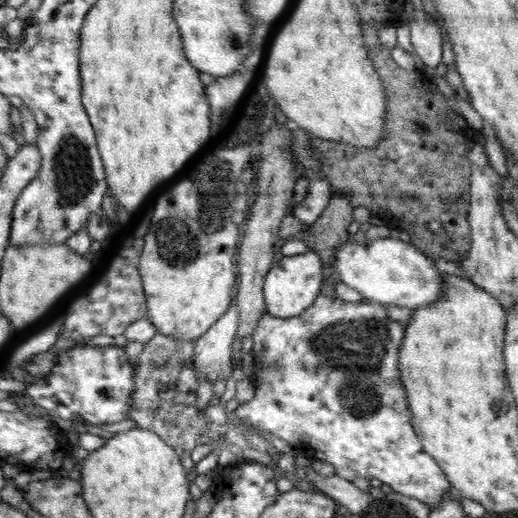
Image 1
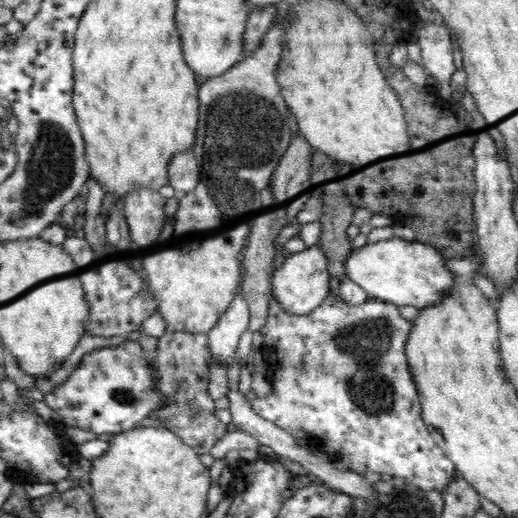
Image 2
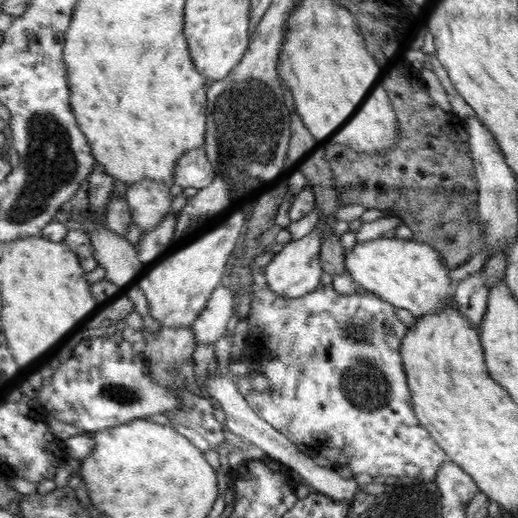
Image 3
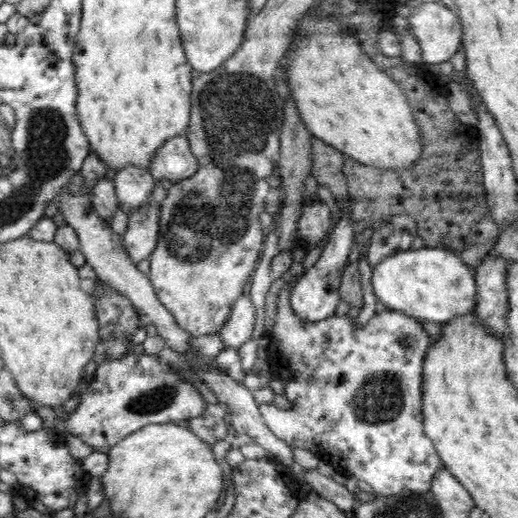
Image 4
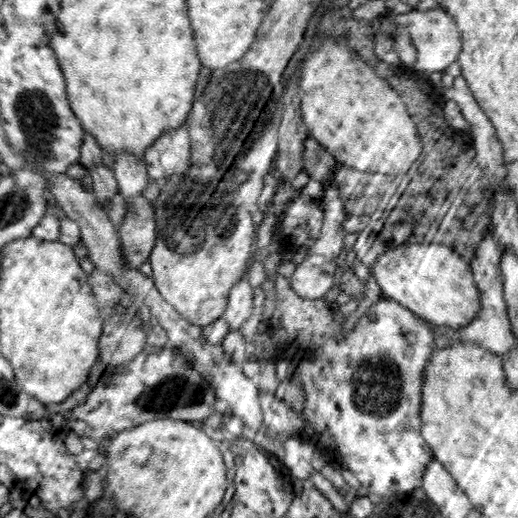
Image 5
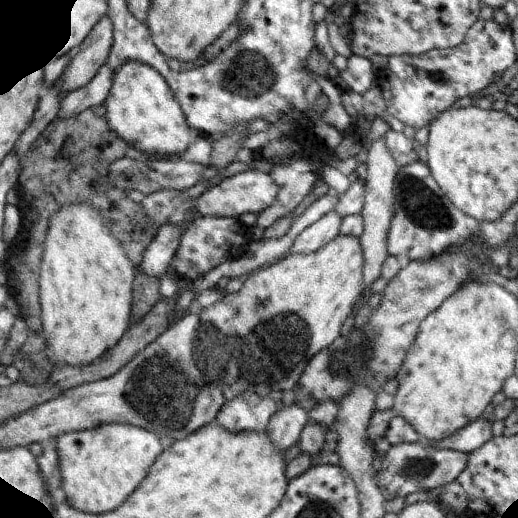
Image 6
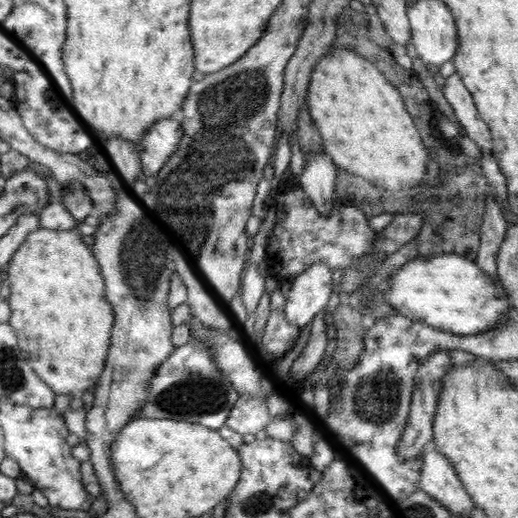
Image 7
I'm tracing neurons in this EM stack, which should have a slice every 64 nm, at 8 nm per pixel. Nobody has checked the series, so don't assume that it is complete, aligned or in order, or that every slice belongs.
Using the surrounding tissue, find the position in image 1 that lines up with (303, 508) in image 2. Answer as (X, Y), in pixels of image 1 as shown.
(285, 512)

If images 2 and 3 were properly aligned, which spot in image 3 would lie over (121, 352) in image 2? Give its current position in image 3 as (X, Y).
(106, 346)

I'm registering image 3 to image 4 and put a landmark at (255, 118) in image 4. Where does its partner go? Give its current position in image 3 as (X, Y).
(264, 121)

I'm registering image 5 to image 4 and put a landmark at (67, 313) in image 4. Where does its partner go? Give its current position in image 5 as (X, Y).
(69, 309)

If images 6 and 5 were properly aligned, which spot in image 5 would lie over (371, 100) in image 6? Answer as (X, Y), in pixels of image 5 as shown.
(280, 445)

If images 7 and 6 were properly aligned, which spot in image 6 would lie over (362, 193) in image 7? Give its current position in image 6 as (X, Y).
(126, 225)

